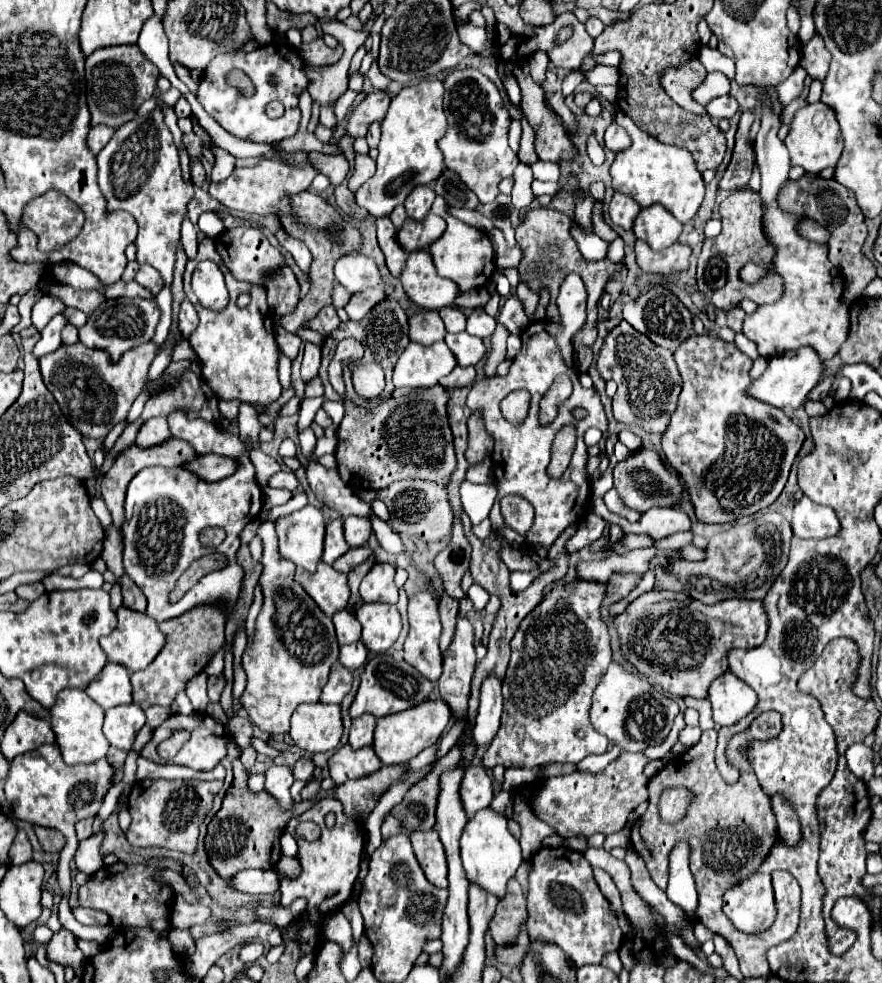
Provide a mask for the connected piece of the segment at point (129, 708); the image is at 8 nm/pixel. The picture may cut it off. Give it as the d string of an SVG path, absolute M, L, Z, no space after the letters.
M125 704L105 710L103 732L111 746L129 750L143 724L145 724L145 712L137 704Z

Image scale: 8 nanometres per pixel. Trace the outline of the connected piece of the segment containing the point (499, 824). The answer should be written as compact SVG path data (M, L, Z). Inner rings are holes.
M493 808L479 810L465 824L463 836L461 836L461 858L463 858L467 878L471 882L479 884L481 888L485 888L487 892L497 894L499 898L505 896L507 882L515 876L519 864L523 862L521 846L511 836L511 832L507 828L507 818L503 814L499 814L499 812L495 812Z

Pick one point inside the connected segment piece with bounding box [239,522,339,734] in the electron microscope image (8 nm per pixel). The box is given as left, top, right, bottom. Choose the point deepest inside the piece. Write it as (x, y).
(286, 664)

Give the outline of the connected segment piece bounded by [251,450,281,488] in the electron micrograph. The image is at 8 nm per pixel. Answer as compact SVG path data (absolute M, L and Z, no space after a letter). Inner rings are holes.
M253 450L253 452L251 452L251 462L255 464L257 482L259 482L261 488L267 486L267 478L269 478L269 476L273 476L275 472L281 470L281 468L279 468L279 462L277 462L275 458L267 456L267 454L261 452L261 450Z

